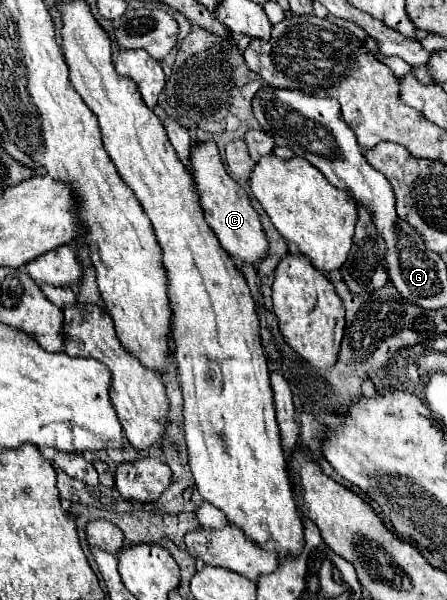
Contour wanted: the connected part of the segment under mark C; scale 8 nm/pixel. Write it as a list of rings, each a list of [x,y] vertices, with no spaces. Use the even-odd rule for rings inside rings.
[[[200,142],[192,150],[192,176],[200,192],[200,206],[204,210],[208,226],[218,236],[222,248],[230,254],[234,262],[256,264],[268,256],[268,240],[260,222],[258,212],[252,208],[252,202],[244,188],[234,182],[224,170],[222,158],[214,142]]]

